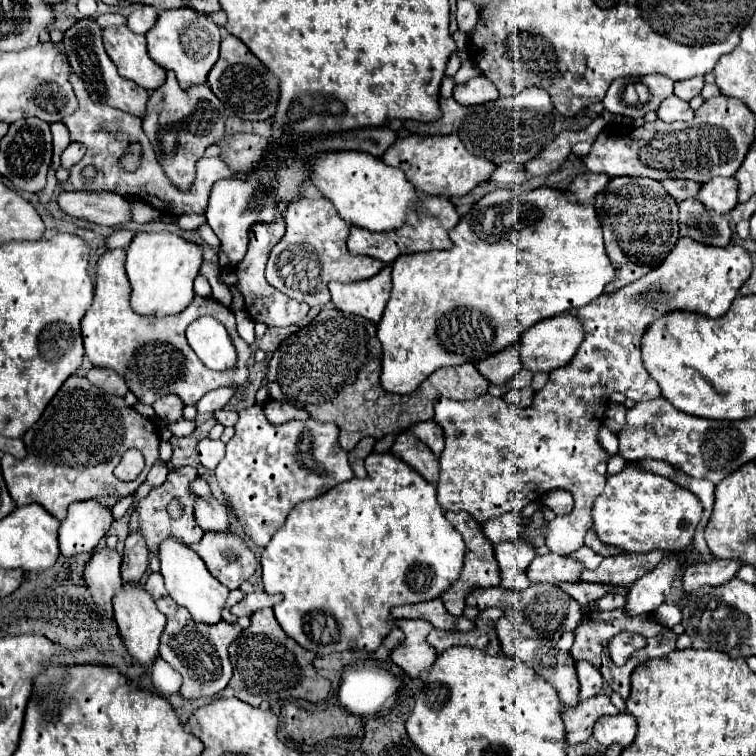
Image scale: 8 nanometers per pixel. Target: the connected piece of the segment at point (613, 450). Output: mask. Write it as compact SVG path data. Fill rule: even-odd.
M603 426L603 428L599 430L599 442L601 442L601 446L603 446L611 456L617 454L617 446L619 446L619 442L617 442L617 434L611 432L607 426Z

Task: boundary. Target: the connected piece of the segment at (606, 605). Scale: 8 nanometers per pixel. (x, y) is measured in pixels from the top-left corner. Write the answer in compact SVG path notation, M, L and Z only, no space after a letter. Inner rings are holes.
M608 593L603 598L595 602L593 607L591 606L591 608L593 610L605 611L617 609L620 607L623 608L625 604L626 604L625 596Z

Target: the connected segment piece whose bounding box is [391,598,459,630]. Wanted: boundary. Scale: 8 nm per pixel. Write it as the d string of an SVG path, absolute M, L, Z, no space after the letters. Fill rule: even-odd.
M439 598L419 602L419 604L409 604L409 606L395 606L391 610L391 618L393 620L397 620L397 618L421 618L421 620L427 620L435 628L441 628L441 630L459 630L459 618L451 616Z

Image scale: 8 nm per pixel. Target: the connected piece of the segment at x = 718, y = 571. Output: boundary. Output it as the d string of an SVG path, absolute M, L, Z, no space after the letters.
M691 562L685 568L685 574L681 578L681 586L685 592L693 592L699 586L721 586L723 582L735 578L735 572L741 568L741 562Z

